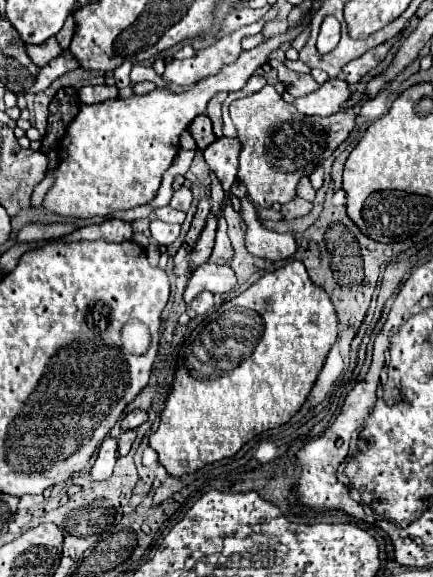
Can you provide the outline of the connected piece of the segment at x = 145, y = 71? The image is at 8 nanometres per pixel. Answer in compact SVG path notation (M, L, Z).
M133 65L133 69L131 69L131 81L133 81L133 83L153 81L153 83L157 83L157 87L167 87L167 85L163 83L163 79L161 79L151 67L145 67L145 65Z

